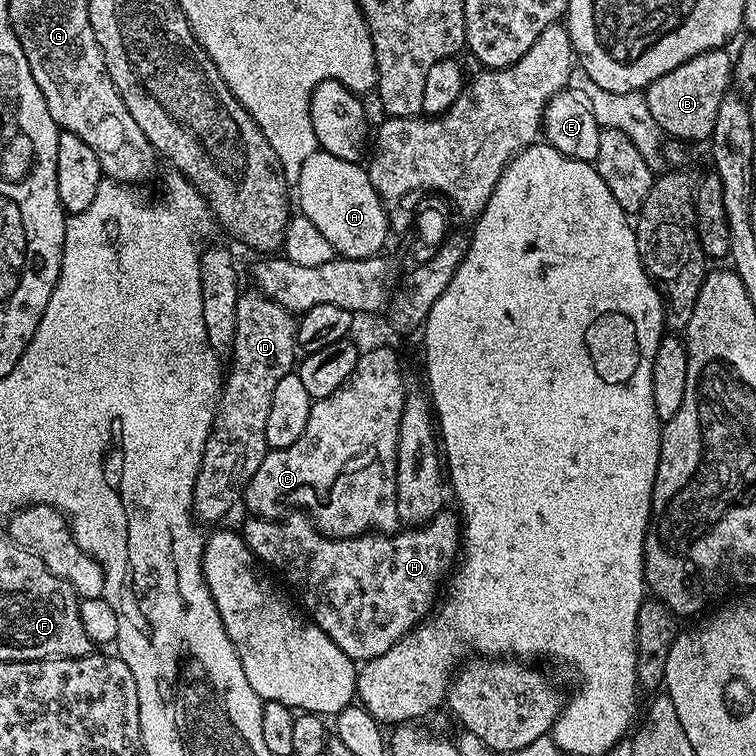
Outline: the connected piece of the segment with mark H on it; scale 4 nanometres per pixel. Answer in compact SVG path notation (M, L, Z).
M295 511L275 520L248 518L242 535L257 561L269 564L273 573L281 572L300 595L311 623L318 625L342 654L363 662L386 654L433 611L436 591L441 591L462 551L462 521L451 511L440 512L419 527L345 540L324 535L303 512Z

